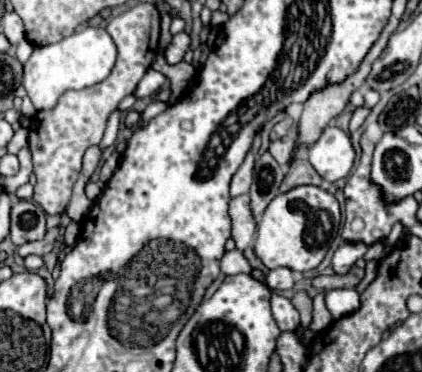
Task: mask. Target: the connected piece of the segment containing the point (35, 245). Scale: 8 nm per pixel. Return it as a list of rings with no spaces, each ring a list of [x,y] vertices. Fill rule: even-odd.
[[[54,227],[54,229],[50,229],[46,233],[46,237],[42,241],[32,241],[32,243],[26,243],[26,245],[18,247],[18,253],[22,257],[26,257],[26,255],[40,255],[40,257],[44,257],[46,253],[50,253],[54,249],[58,233],[60,233],[60,227]]]

